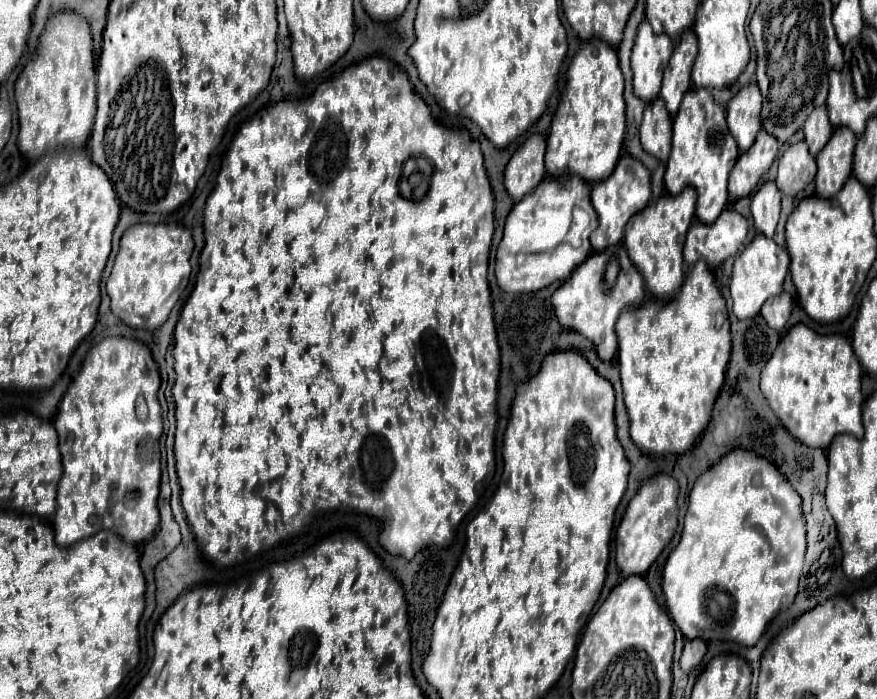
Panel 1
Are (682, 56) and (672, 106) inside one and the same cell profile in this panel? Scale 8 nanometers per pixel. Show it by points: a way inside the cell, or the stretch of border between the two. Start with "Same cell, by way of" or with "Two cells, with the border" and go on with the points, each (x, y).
Same cell, by way of (671, 96)

